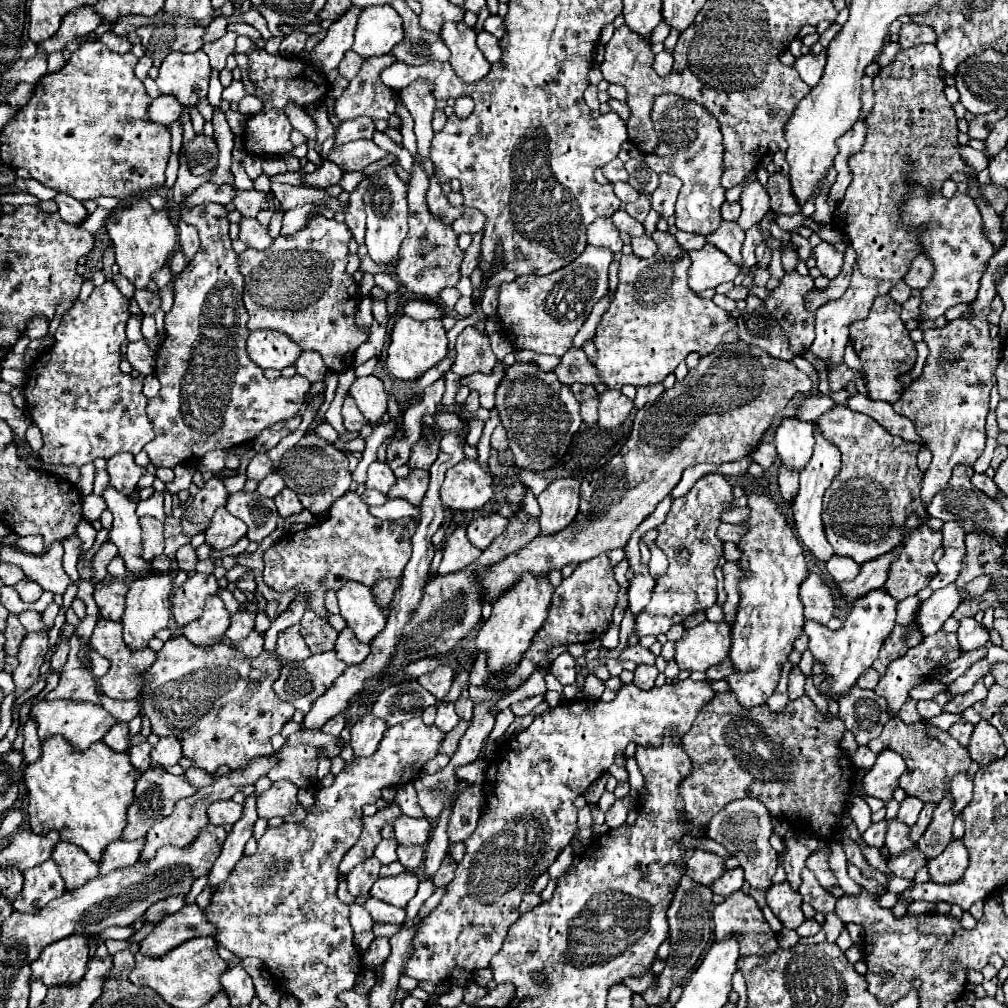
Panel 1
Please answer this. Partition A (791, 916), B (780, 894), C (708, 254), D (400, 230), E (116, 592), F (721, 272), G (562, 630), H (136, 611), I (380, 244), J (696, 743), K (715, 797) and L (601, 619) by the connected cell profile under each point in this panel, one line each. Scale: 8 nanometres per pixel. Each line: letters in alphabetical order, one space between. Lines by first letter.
A B
C F
D I
E
G L
H
J K

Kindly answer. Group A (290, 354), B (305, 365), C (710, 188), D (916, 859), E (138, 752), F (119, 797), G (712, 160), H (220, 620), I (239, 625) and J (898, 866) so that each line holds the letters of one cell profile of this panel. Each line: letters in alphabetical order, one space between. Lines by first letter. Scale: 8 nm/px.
A
B
C G
D J
E
F
H
I

